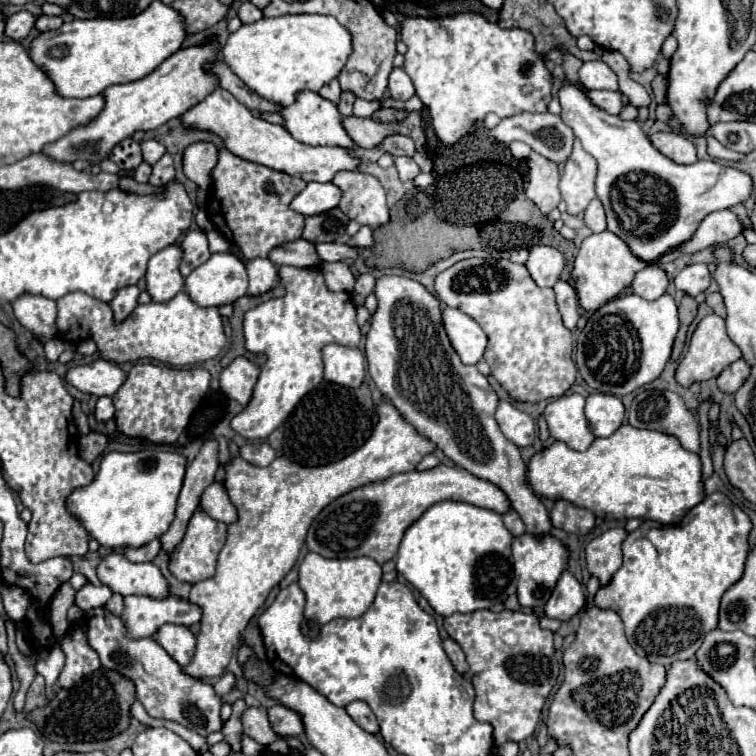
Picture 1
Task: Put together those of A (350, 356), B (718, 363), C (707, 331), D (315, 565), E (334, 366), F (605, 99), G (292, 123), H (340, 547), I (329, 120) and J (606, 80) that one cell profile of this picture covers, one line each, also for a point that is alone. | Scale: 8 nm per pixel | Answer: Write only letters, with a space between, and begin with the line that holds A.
A E
B C
D
F
G I
H
J

